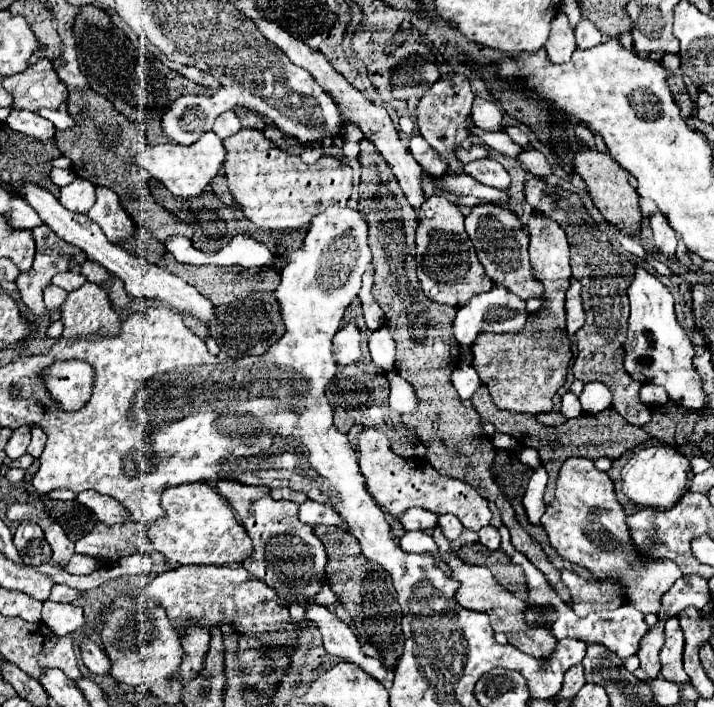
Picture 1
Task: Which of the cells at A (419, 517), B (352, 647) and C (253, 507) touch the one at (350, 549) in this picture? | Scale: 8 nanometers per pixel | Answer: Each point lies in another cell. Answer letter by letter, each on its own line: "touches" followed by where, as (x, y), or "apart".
A: apart
B: touches (383, 666)
C: touches (323, 547)

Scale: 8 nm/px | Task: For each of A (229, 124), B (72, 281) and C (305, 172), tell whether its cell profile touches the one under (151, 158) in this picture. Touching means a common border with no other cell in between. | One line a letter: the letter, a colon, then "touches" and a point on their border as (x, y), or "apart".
A: touches (217, 134)
B: apart
C: touches (225, 152)

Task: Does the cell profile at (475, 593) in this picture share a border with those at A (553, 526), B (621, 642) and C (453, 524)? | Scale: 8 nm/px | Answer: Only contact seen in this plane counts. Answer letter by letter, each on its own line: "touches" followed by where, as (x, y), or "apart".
A: apart
B: touches (552, 635)
C: touches (442, 533)

